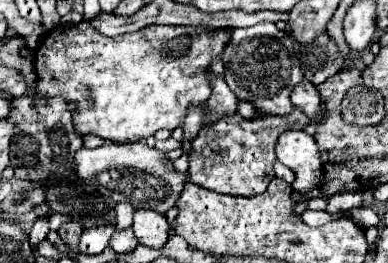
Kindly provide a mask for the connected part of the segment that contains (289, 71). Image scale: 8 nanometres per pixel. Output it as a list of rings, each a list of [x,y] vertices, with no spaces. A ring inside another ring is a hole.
[[[273,23],[235,29],[221,59],[225,65],[225,81],[239,101],[249,101],[259,113],[267,115],[287,115],[293,111],[289,93],[303,81],[303,73],[297,59],[297,45],[289,33],[279,31]]]

